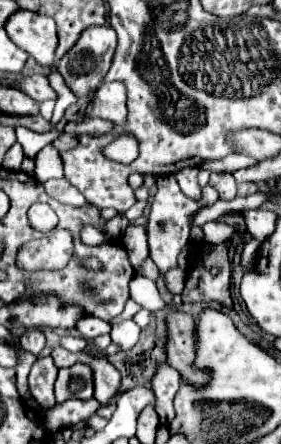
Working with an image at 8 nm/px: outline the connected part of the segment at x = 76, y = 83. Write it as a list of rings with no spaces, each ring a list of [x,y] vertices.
[[[92,26],[90,30],[84,30],[78,38],[78,42],[64,54],[64,58],[58,62],[58,72],[62,74],[66,86],[76,94],[82,106],[90,104],[90,92],[100,86],[102,74],[108,72],[112,56],[116,48],[116,32],[110,26]]]

